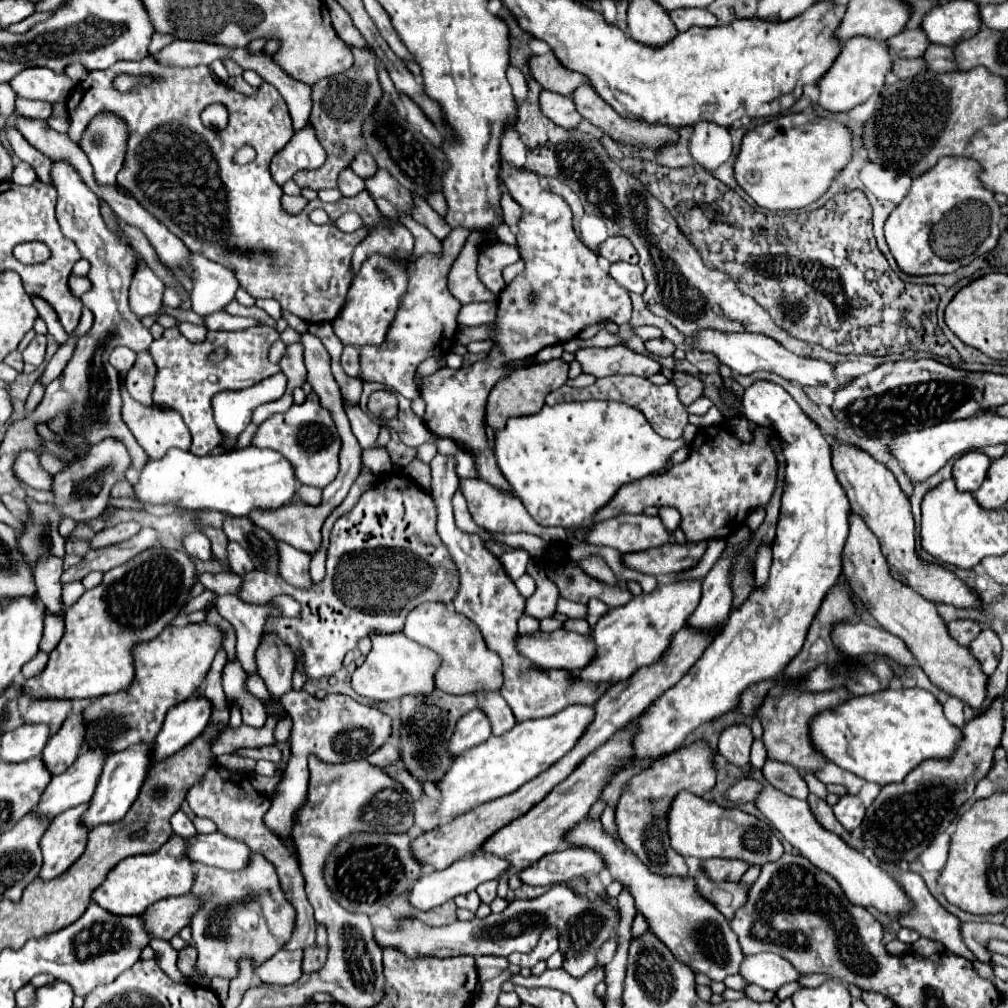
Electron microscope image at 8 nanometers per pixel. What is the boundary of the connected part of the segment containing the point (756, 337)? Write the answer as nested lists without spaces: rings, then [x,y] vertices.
[[[706,328],[702,332],[694,332],[690,336],[692,346],[702,350],[702,352],[710,352],[714,354],[722,364],[726,364],[728,368],[732,368],[734,374],[754,374],[758,370],[766,370],[766,372],[774,372],[786,380],[794,380],[802,386],[818,386],[824,384],[830,390],[836,390],[840,386],[844,386],[846,382],[838,382],[832,374],[832,366],[824,360],[816,360],[816,358],[802,358],[796,356],[792,352],[788,352],[784,346],[776,344],[776,340],[772,340],[770,336],[764,334],[750,334],[750,332],[714,332],[714,328]]]

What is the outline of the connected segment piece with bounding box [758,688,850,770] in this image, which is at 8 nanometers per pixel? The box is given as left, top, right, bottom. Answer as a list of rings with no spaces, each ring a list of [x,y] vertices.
[[[776,688],[768,700],[764,700],[758,716],[764,726],[764,744],[768,750],[768,756],[780,762],[786,762],[798,770],[818,770],[826,764],[824,756],[816,754],[816,748],[812,748],[812,742],[808,740],[808,720],[812,716],[818,716],[820,712],[828,708],[836,708],[836,704],[848,700],[848,692],[844,688],[836,688],[836,692],[796,692],[796,688]]]

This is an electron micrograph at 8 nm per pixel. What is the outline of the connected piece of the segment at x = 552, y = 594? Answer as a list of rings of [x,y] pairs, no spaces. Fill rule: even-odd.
[[[530,560],[526,574],[530,574],[536,582],[536,592],[530,596],[530,600],[526,600],[526,614],[542,620],[548,616],[556,614],[556,598],[560,598],[560,592],[556,592],[556,584],[552,584],[552,580],[546,576],[544,568],[540,562]]]

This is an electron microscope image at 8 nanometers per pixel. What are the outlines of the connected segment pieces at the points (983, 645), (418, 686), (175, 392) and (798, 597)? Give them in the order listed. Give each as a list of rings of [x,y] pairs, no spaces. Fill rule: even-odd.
[[[984,628],[980,632],[980,636],[970,644],[972,654],[980,660],[984,674],[994,674],[998,662],[1000,662],[1000,652],[1002,652],[1002,644],[1000,638],[996,636],[996,632],[992,628]]]
[[[402,632],[396,634],[372,634],[372,650],[366,656],[366,662],[356,668],[352,674],[352,688],[356,694],[380,702],[402,698],[404,694],[430,694],[434,690],[434,672],[440,664],[440,658],[428,648],[408,640]]]
[[[259,325],[234,332],[208,330],[206,340],[200,344],[192,344],[188,338],[182,336],[180,330],[164,330],[164,334],[150,344],[150,354],[158,368],[156,386],[154,386],[154,404],[180,412],[182,420],[186,422],[192,434],[190,452],[194,452],[196,456],[204,456],[212,448],[222,444],[222,434],[218,432],[212,414],[214,394],[218,394],[220,390],[250,388],[260,380],[280,372],[280,366],[268,360],[270,346],[279,339],[280,333],[275,328]],[[218,344],[228,348],[228,358],[220,364],[210,364],[206,356]]]
[[[754,382],[746,388],[742,406],[742,412],[752,424],[764,426],[774,434],[786,458],[786,480],[772,546],[774,560],[770,576],[764,586],[754,586],[752,594],[740,608],[732,610],[728,572],[734,552],[748,542],[750,530],[744,526],[726,540],[722,558],[702,580],[700,604],[688,618],[686,626],[702,632],[716,632],[720,624],[726,618],[728,620],[686,676],[636,718],[636,724],[640,724],[640,736],[636,736],[636,756],[632,756],[628,764],[654,760],[676,750],[692,730],[734,710],[740,702],[740,692],[744,692],[748,684],[772,680],[776,672],[782,672],[800,652],[822,598],[842,574],[842,548],[848,536],[848,516],[852,510],[832,468],[832,448],[826,436],[804,414],[796,400],[774,382]]]

